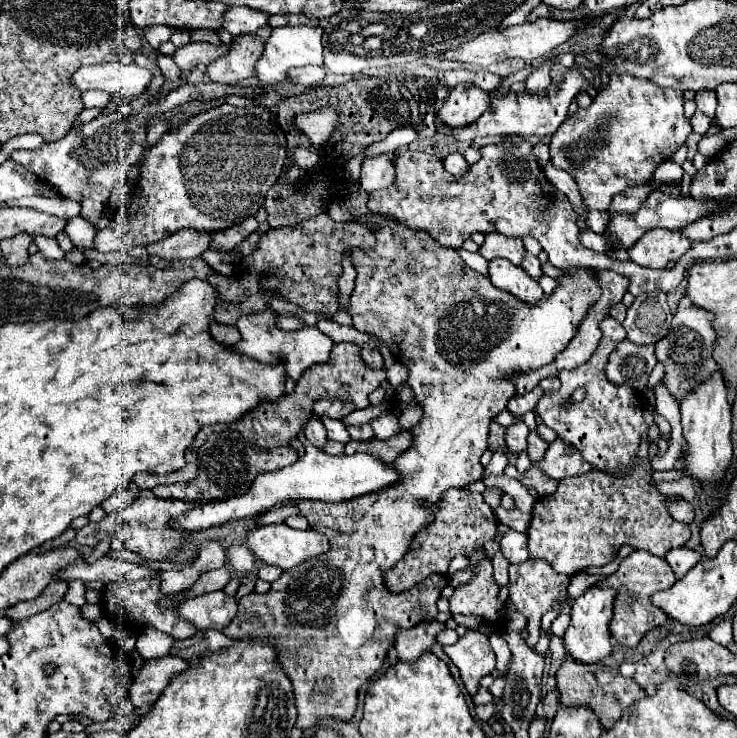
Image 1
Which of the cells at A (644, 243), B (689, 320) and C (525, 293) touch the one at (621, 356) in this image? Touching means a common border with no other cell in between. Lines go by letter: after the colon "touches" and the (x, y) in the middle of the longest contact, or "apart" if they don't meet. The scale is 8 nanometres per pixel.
A: apart
B: touches (655, 354)
C: apart

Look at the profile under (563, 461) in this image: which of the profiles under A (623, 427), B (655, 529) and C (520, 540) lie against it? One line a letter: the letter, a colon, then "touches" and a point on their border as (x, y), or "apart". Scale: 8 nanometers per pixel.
A: touches (576, 451)
B: touches (576, 475)
C: apart

